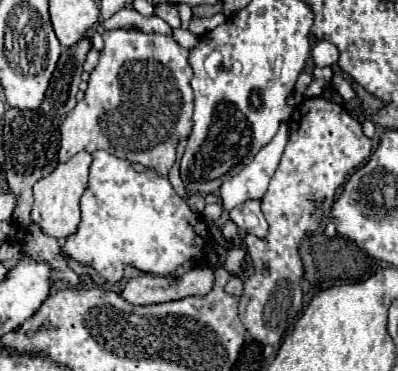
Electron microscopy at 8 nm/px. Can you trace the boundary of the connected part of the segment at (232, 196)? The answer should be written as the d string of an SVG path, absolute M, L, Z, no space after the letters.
M281 124L275 138L257 152L253 162L219 188L219 198L223 202L223 208L233 210L237 204L243 204L245 200L263 198L269 180L273 178L279 166L287 138L289 138L289 128L287 124Z

